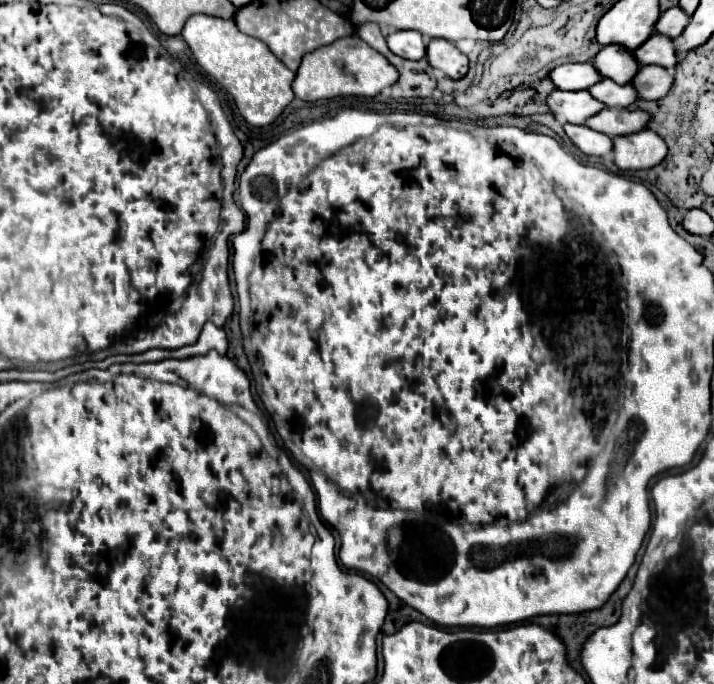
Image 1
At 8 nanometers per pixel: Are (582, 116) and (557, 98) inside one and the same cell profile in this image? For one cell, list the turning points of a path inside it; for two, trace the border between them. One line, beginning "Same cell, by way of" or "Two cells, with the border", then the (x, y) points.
Same cell, by way of (569, 98)

